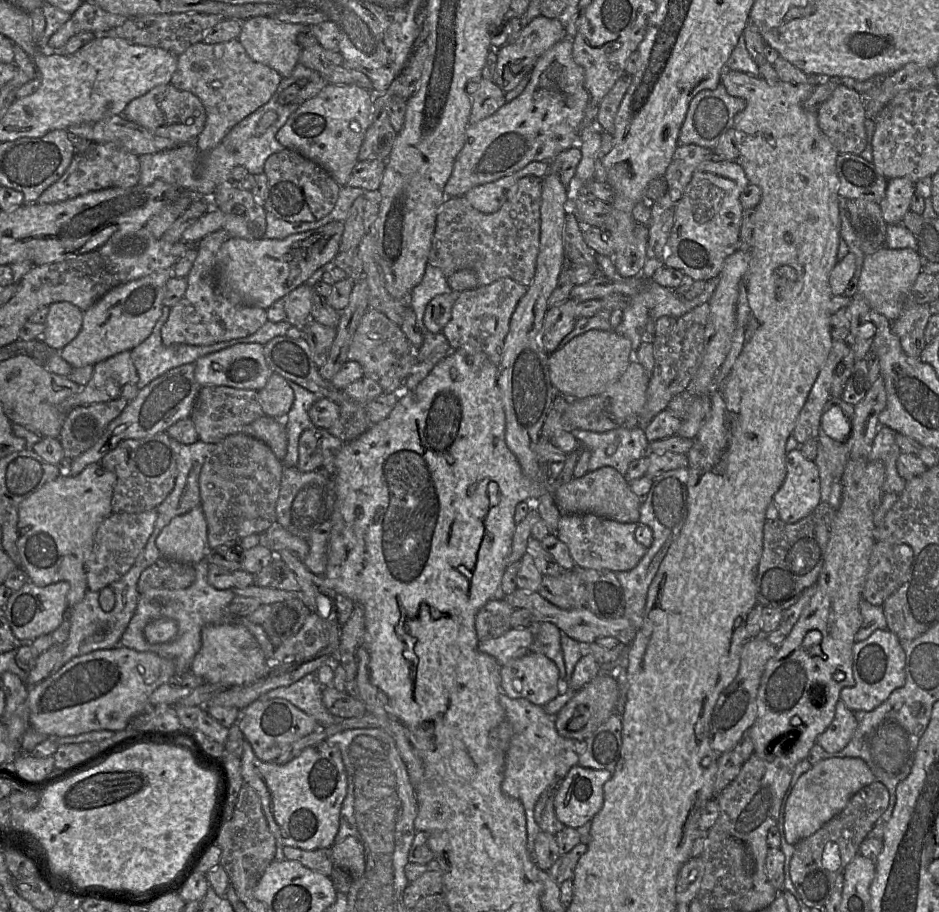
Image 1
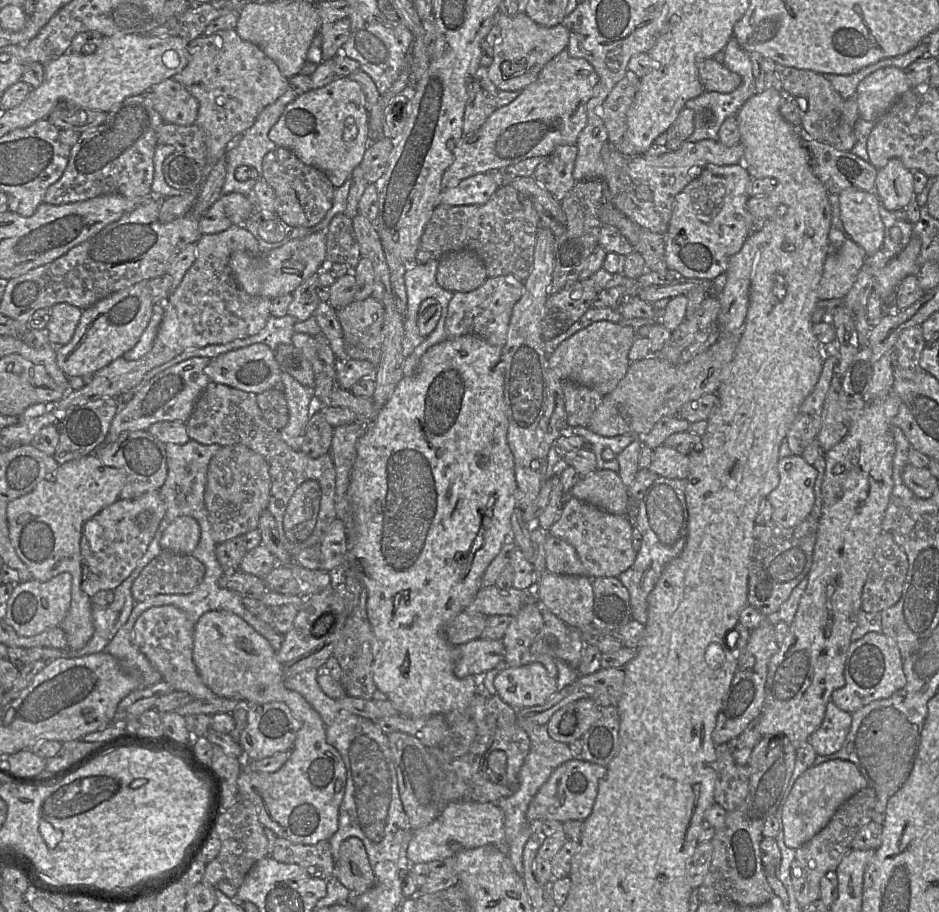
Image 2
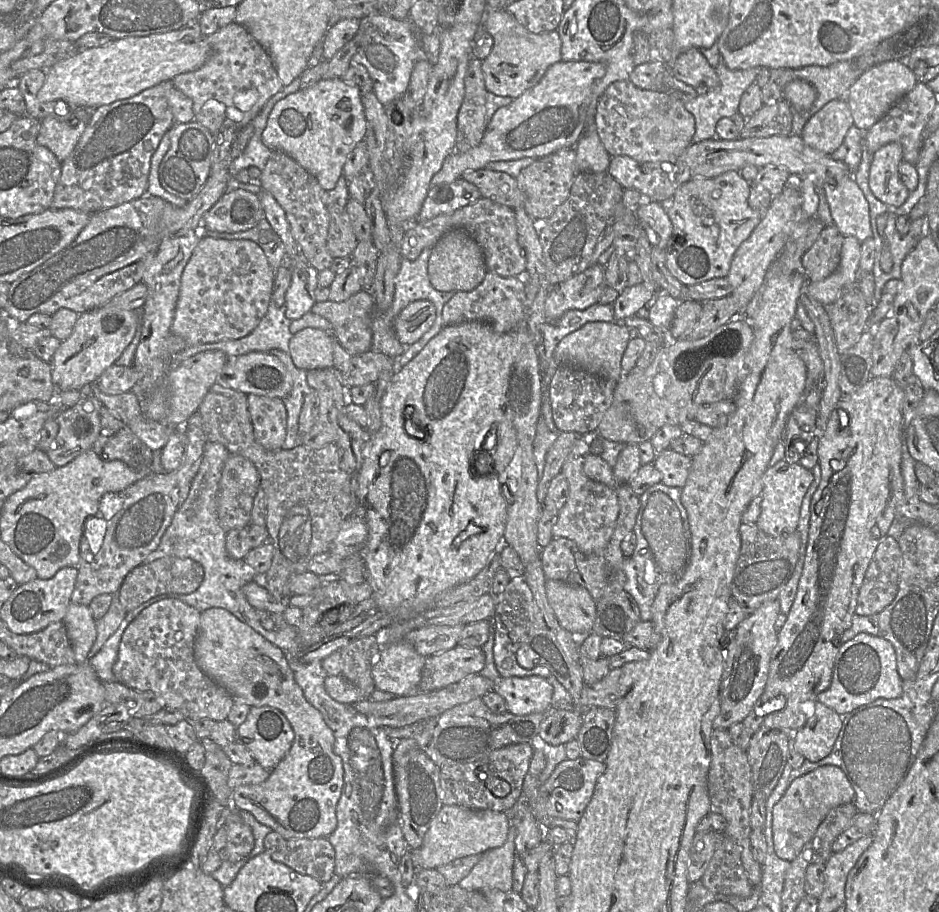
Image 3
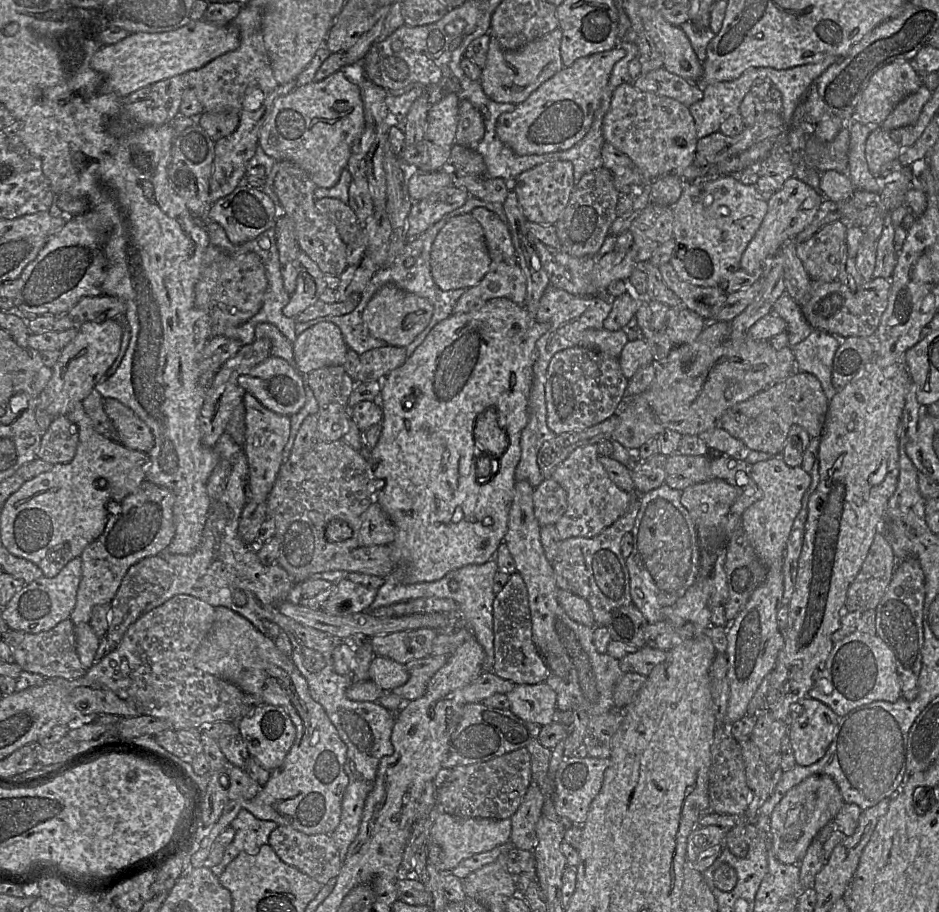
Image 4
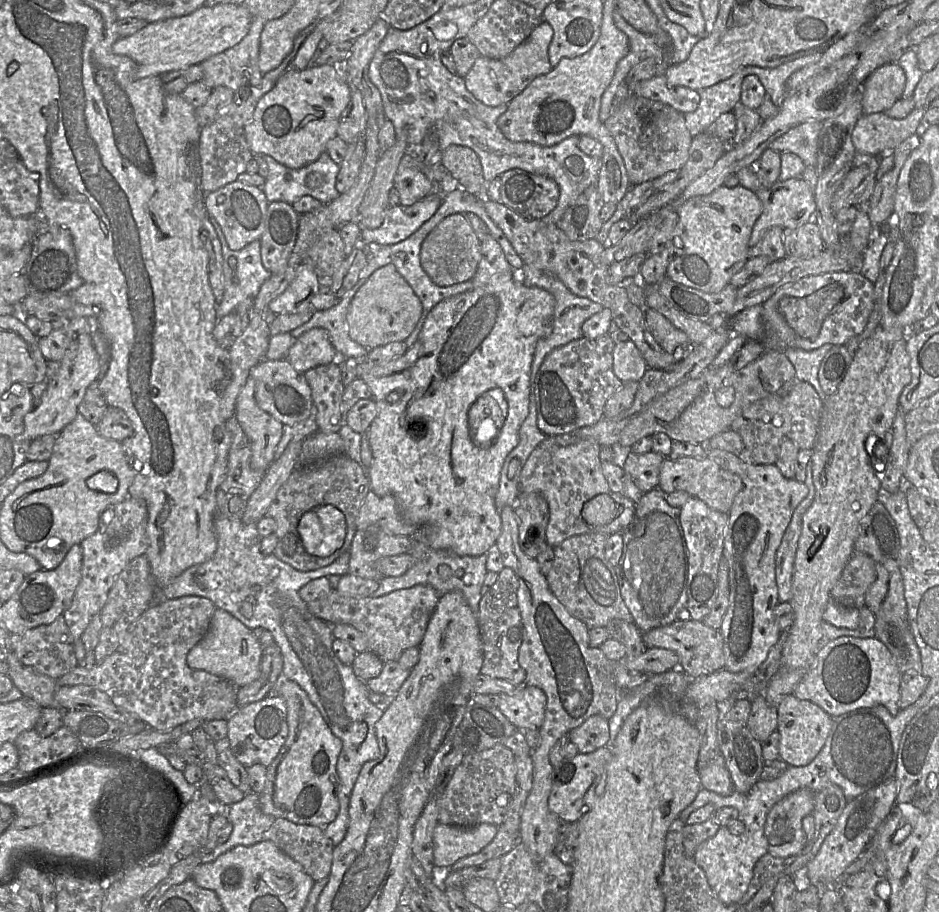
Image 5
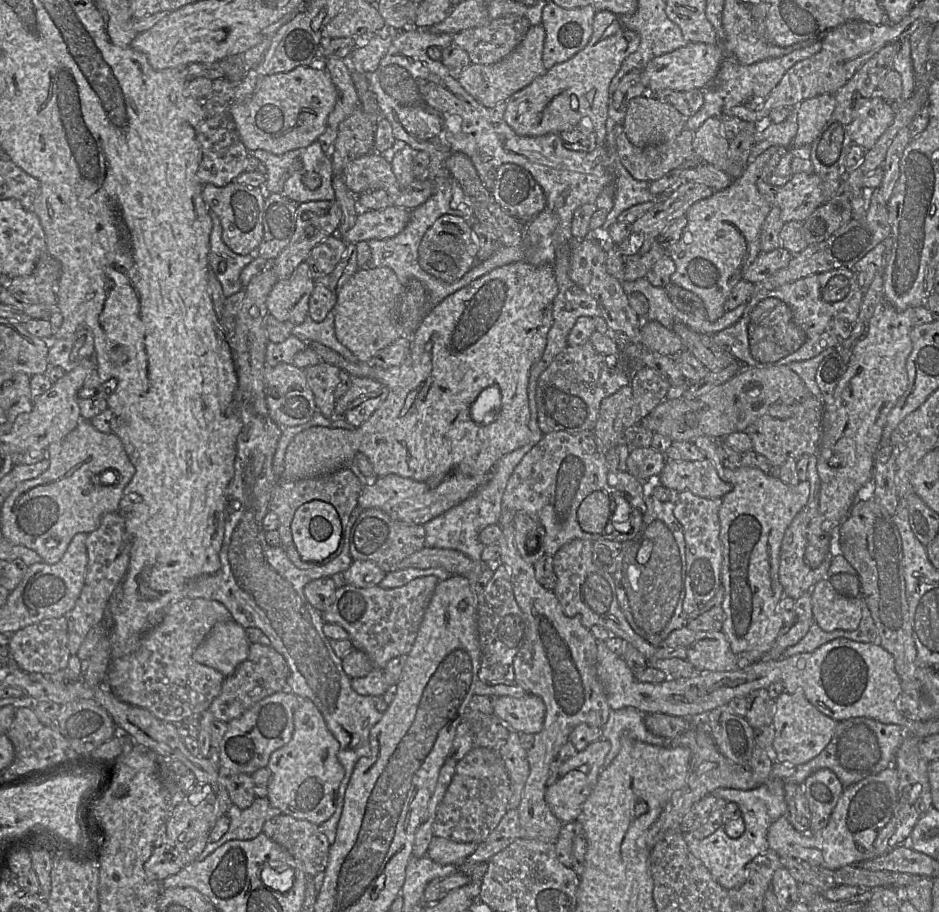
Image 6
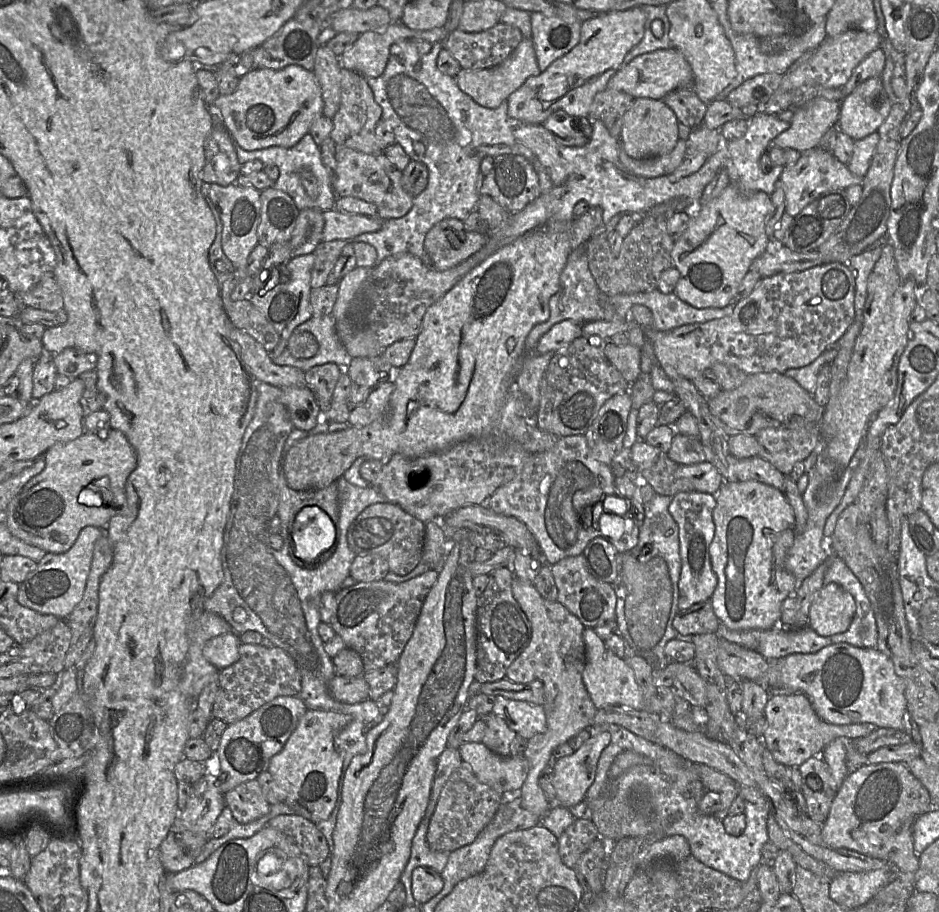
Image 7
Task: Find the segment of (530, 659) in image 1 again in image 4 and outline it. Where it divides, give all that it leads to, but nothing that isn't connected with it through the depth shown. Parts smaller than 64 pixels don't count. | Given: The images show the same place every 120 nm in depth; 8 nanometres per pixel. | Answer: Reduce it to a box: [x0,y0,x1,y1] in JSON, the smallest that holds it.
[504,683,556,724]

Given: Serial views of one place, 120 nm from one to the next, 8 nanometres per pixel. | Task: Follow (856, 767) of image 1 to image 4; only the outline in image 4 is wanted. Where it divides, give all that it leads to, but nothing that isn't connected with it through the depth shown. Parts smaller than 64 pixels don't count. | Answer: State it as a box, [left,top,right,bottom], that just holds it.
[770,774,843,864]

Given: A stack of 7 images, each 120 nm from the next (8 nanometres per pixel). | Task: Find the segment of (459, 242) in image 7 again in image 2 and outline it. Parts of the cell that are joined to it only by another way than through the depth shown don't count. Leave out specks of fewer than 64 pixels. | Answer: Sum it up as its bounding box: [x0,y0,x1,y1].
[436,250,487,292]

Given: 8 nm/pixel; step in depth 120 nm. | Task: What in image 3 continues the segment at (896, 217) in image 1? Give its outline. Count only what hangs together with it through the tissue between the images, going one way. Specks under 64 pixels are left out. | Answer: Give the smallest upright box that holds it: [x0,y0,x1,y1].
[869,142,910,208]

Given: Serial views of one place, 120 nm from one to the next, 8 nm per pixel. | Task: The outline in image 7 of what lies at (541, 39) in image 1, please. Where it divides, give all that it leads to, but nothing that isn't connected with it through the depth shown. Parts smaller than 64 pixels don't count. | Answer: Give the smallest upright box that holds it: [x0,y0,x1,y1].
[455,38,541,108]

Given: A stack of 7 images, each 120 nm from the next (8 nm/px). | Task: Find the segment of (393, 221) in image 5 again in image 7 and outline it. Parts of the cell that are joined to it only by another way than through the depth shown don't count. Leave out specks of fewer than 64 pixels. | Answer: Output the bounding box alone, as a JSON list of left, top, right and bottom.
[322,209,384,241]

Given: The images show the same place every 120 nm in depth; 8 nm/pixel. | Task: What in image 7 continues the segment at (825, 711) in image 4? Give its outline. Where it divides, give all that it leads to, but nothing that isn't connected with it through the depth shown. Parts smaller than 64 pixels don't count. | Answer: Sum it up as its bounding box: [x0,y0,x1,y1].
[761,692,876,769]

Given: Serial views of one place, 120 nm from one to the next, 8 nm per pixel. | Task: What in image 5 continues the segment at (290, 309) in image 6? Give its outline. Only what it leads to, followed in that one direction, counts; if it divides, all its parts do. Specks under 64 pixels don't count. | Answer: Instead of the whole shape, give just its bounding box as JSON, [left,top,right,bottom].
[269,263,319,315]

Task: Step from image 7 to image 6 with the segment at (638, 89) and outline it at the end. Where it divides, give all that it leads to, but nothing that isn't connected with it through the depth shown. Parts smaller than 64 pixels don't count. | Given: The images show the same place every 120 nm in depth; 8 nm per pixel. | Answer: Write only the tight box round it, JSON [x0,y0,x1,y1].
[641,43,723,94]

